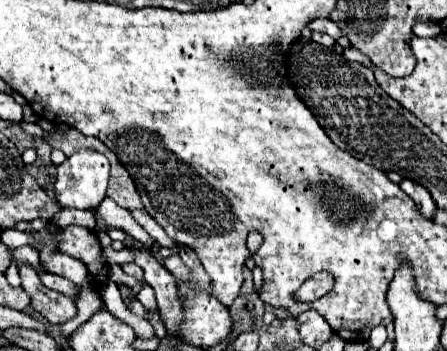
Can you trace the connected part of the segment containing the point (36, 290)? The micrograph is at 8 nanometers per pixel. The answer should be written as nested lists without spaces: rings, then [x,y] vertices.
[[[16,262],[20,268],[20,278],[22,278],[22,288],[28,292],[30,296],[30,306],[34,312],[42,314],[50,324],[62,324],[70,318],[76,316],[76,304],[74,298],[48,290],[34,268]]]

